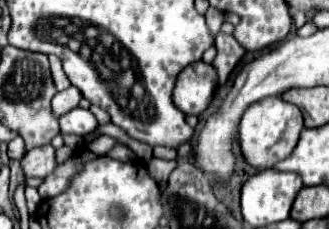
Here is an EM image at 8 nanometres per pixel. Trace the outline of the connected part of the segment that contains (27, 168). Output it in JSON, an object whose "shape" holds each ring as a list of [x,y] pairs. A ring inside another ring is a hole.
{"shape":[[[51,144],[39,146],[29,150],[21,158],[21,170],[25,178],[37,176],[37,178],[47,178],[55,170],[55,148]]]}

